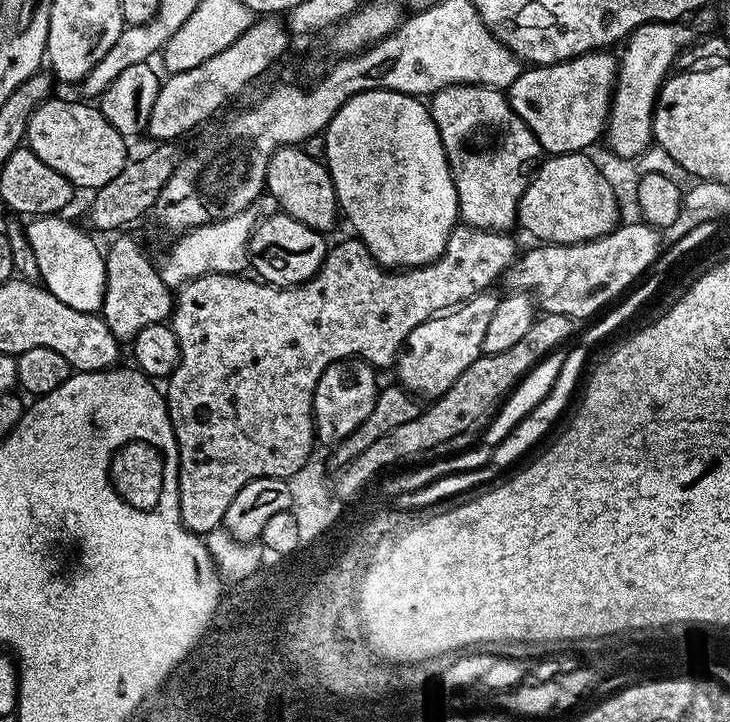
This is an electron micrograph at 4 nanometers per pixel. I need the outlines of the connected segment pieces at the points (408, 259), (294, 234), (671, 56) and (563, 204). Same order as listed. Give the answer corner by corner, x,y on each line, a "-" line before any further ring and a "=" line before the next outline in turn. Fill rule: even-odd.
366,90
351,96
344,105
338,110
338,114
334,114
334,118
329,122
327,128
322,133
325,142
325,150
323,161
328,166
328,173
334,182
334,190
336,191
336,202
339,211
346,219
352,223
355,235
361,244
365,244
368,253
383,267
389,270
407,270
417,268
423,264
434,262
446,250
446,242
450,238
453,228
458,223
460,215
460,207
458,206
458,194
456,187
452,181
450,174
450,166
446,158
446,150
440,141
438,134
438,126
434,126
432,118
432,109
423,99
415,96
407,96
401,92
394,90
=
275,215
268,216
265,220
263,217
252,231
252,237
248,243
251,271
256,271
257,273
253,273
263,283
272,284
275,288
293,288
296,284
305,284
310,278
314,278
318,274
318,270
328,257
329,241
324,241
326,239
325,233
318,232
316,229
298,222
292,216
=
684,22
644,24
628,33
622,44
624,53
619,53
618,56
616,84
612,87
612,105
608,108
606,147
613,156
635,161
653,143
652,112
656,108
660,85
673,71
680,51
693,43
693,40
694,35
692,36
=
584,152
549,155
529,179
522,194
518,224
530,235
537,236
537,241
546,244
586,243
617,227
620,208
616,205
616,196
617,189
602,178
591,155

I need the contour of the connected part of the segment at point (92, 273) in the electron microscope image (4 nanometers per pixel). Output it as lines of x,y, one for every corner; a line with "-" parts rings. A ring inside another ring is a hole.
63,215
37,216
27,225
28,241
38,258
38,270
43,287
58,302
66,302
70,310
99,313
106,294
105,253
82,229

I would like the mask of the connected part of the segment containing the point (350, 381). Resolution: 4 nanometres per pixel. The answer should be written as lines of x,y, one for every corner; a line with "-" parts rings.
349,358
335,360
318,378
318,386
312,399
312,418
316,421
316,438
322,445
335,446
346,440
362,422
366,422
366,414
374,410
374,402
378,395
376,384
377,369
366,360

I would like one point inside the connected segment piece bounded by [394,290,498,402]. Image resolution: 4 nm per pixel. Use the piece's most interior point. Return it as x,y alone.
434,354

